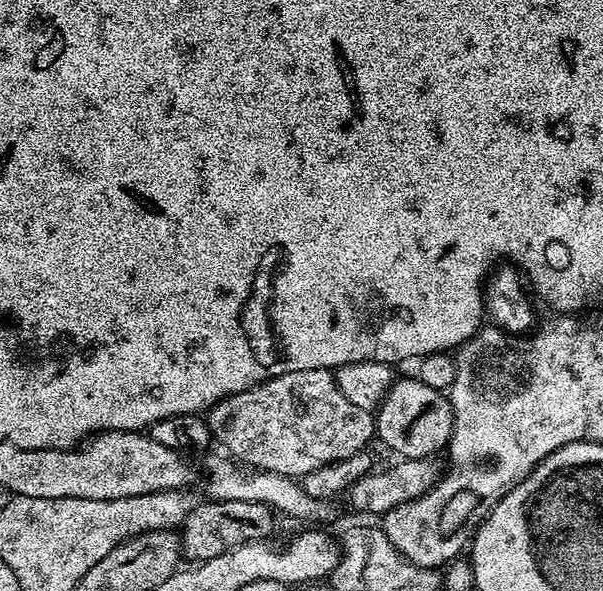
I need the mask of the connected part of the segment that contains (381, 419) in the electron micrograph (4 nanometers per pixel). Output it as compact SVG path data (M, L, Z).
M418 378L411 380L396 379L389 394L383 399L374 413L375 434L378 443L392 448L396 457L421 459L434 457L448 447L451 435L455 433L455 409L444 393L433 390L433 386L425 386Z

